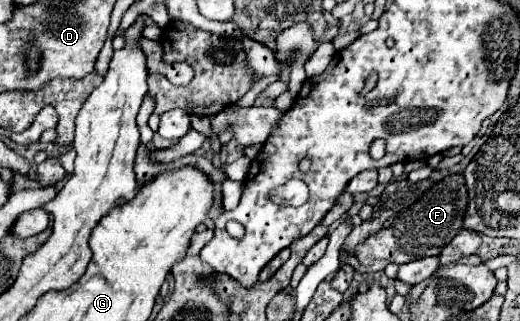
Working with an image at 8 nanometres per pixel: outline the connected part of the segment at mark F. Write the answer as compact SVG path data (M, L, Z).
M454 173L432 185L422 199L418 199L414 205L408 207L408 221L396 223L394 231L392 227L382 229L376 235L370 235L352 255L340 253L340 261L352 265L358 273L374 273L382 271L388 263L410 263L422 257L440 255L440 251L464 229L464 217L468 209L468 189L462 173Z

